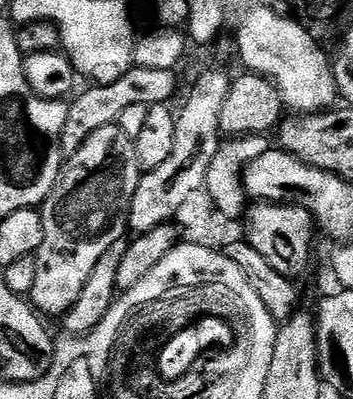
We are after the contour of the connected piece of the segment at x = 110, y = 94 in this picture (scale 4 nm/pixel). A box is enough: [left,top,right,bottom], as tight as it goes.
[63,66,175,156]

